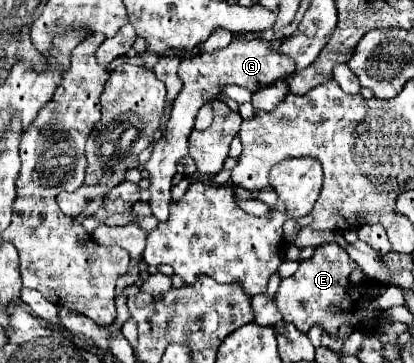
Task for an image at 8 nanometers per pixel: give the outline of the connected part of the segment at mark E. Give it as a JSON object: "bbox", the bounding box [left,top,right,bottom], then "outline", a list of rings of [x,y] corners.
{"bbox":[275,243,387,335],"outline":[[[325,243],[321,245],[315,255],[307,261],[301,261],[299,271],[287,279],[281,281],[279,291],[275,295],[275,305],[279,313],[283,315],[283,321],[293,323],[301,333],[307,333],[313,325],[323,325],[327,333],[337,335],[337,329],[345,323],[355,329],[373,331],[375,325],[387,323],[383,313],[369,313],[369,303],[373,301],[371,293],[371,281],[367,279],[359,297],[353,297],[353,309],[349,309],[349,273],[357,267],[355,261],[349,259],[349,255],[337,245],[337,243]]]}

